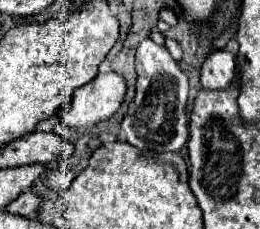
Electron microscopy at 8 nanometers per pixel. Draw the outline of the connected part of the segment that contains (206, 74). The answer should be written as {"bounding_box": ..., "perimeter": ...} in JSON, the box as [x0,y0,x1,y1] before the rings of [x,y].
{"bounding_box":[202,51,236,91],"perimeter":[[[214,51],[202,65],[202,87],[210,91],[228,89],[236,79],[236,63],[230,51]]]}

